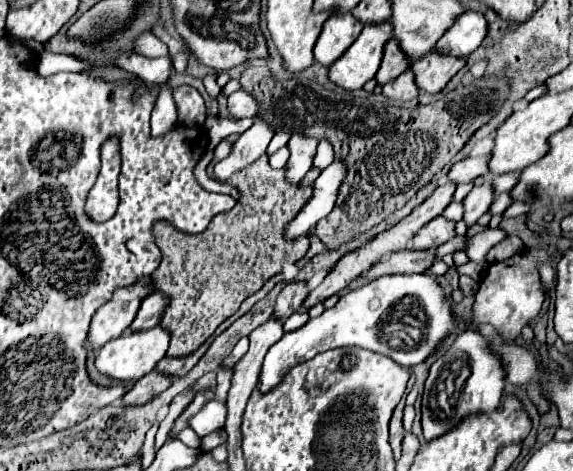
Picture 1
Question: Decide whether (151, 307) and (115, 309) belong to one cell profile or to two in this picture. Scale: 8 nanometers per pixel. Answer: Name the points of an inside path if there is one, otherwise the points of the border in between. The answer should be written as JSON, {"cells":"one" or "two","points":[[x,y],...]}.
{"cells":"two","points":[[128,331],[143,299],[146,299],[152,292]]}

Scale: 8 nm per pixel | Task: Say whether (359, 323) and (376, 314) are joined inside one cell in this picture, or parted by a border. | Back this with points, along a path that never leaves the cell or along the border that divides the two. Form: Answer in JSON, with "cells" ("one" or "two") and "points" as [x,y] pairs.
{"cells":"one","points":[[367,317]]}

